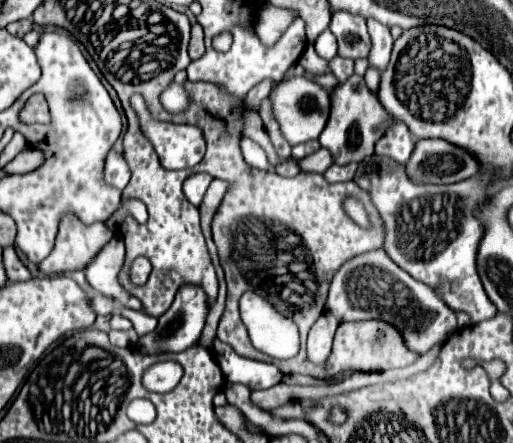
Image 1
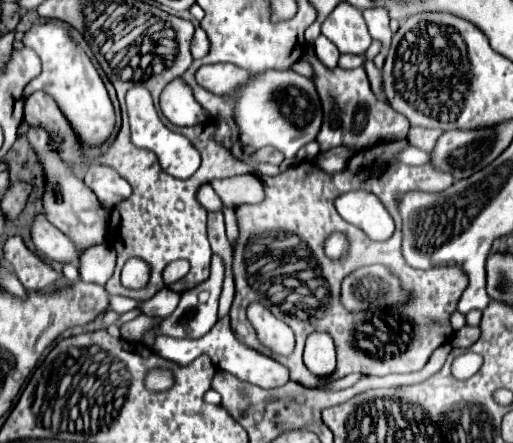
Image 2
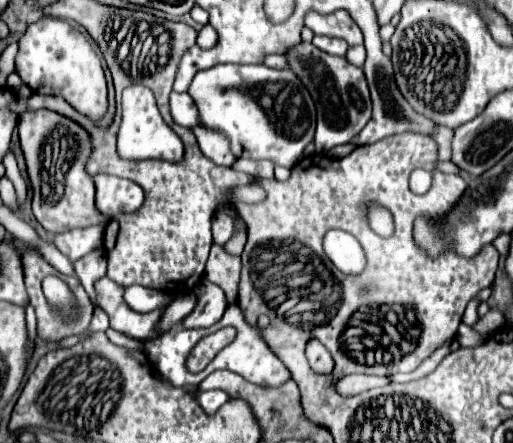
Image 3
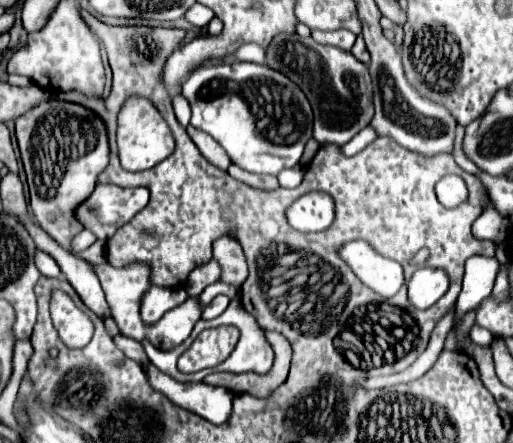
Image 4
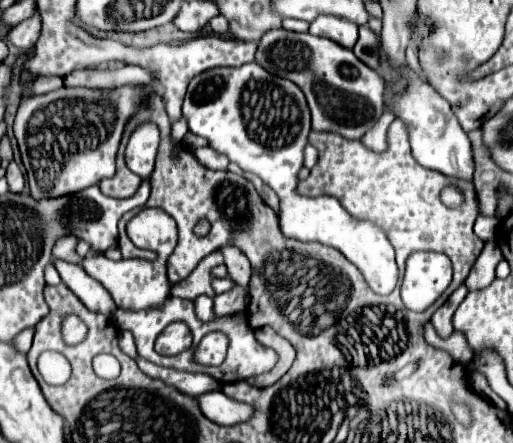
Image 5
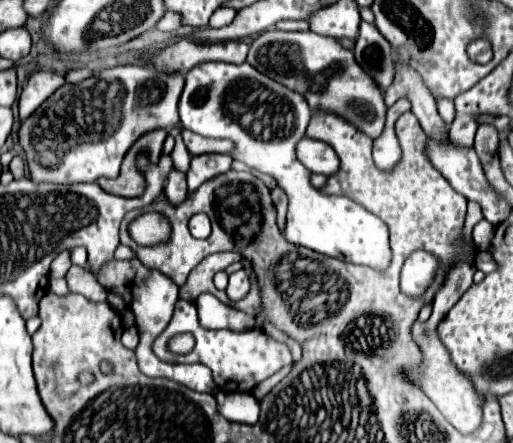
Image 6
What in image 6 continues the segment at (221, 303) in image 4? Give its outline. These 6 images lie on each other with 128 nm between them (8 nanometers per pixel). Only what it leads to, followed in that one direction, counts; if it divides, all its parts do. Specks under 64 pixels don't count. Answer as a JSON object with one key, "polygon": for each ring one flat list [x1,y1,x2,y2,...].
{"polygon":[[238,270,238,272,230,274,230,284,226,288,226,294,228,294,230,302,242,300,248,294,248,290,250,290,250,280,248,280,244,270]]}

